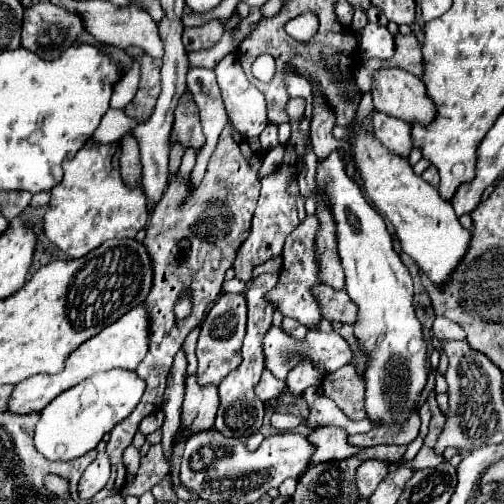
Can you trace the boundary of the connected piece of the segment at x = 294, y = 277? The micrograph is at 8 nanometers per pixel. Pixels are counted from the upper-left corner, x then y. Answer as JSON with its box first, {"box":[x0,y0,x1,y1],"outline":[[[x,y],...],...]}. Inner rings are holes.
{"box":[265,217,321,329],"outline":[[[305,217],[305,221],[287,237],[285,247],[283,247],[283,267],[279,273],[279,281],[275,289],[271,289],[265,299],[273,309],[281,311],[283,317],[293,317],[299,319],[307,329],[317,329],[317,321],[321,319],[321,309],[311,297],[311,287],[317,285],[317,261],[313,257],[313,237],[317,233],[317,217]]]}

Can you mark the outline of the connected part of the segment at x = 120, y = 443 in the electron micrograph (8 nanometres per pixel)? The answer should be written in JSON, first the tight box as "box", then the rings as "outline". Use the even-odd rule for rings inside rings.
{"box":[93,123,261,499],"outline":[[[227,123],[215,147],[215,155],[211,157],[211,163],[207,167],[207,173],[201,181],[201,187],[191,191],[187,181],[175,177],[163,193],[163,201],[155,205],[155,211],[147,225],[147,237],[143,239],[153,265],[153,285],[143,301],[149,311],[149,351],[135,369],[137,377],[141,377],[147,387],[135,411],[111,433],[111,439],[107,443],[111,479],[93,499],[117,495],[125,485],[127,471],[121,459],[123,451],[131,445],[139,423],[161,407],[167,375],[173,365],[175,353],[181,349],[183,339],[189,335],[189,331],[203,319],[207,307],[217,301],[225,271],[233,265],[239,247],[249,235],[251,217],[261,191],[257,179],[261,163],[255,161],[259,161],[259,157],[251,151],[247,139],[239,135],[231,123]],[[181,293],[191,295],[191,313],[185,319],[177,319],[173,311]]]}

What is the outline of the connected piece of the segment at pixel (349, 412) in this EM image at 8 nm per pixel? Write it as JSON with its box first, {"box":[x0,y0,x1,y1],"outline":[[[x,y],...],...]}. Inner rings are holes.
{"box":[323,365,365,420],"outline":[[[351,365],[337,369],[323,377],[323,393],[337,403],[337,407],[351,420],[365,419],[365,385]]]}

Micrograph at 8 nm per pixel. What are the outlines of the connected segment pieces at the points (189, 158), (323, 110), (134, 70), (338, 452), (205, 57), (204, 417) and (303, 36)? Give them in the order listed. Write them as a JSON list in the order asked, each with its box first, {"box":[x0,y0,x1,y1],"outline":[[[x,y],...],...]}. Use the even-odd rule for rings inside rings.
[{"box":[178,149,197,180],"outline":[[[188,149],[182,157],[181,165],[178,169],[178,174],[183,180],[188,180],[193,167],[196,164],[197,153],[194,149]]]},{"box":[311,97,339,159],"outline":[[[321,97],[313,99],[313,121],[311,121],[311,143],[317,159],[327,159],[335,149],[339,149],[339,141],[331,135],[331,129],[335,127],[333,113],[329,113],[329,107],[323,103]]]},{"box":[109,61,141,109],"outline":[[[133,61],[131,69],[123,75],[123,79],[113,89],[113,97],[109,103],[113,109],[123,109],[135,97],[137,87],[139,87],[139,77],[141,77],[141,65]]]},{"box":[307,427,359,469],"outline":[[[323,427],[323,429],[315,429],[313,433],[309,433],[307,439],[315,447],[315,451],[309,459],[307,469],[317,463],[323,463],[323,461],[345,459],[345,457],[351,457],[353,453],[357,453],[359,449],[349,447],[345,437],[347,437],[347,433],[339,427]]]},{"box":[189,31,233,69],"outline":[[[225,31],[221,41],[211,49],[211,51],[197,51],[189,55],[189,65],[191,67],[207,67],[213,69],[227,53],[231,53],[233,49],[233,31]]]},{"box":[179,375,219,439],"outline":[[[195,375],[187,379],[185,387],[187,389],[185,389],[185,401],[181,409],[179,435],[187,439],[195,433],[213,427],[215,413],[219,407],[219,393],[217,389],[213,389],[213,385],[209,389],[201,389],[201,385],[197,385],[195,381]]]},{"box":[285,13,319,41],"outline":[[[303,13],[303,15],[295,17],[295,19],[291,19],[285,25],[285,31],[297,41],[309,41],[317,33],[317,27],[319,27],[317,15],[315,13]]]}]

